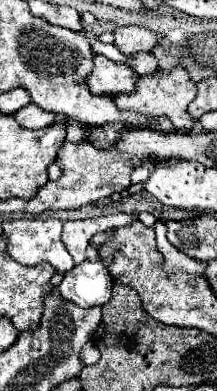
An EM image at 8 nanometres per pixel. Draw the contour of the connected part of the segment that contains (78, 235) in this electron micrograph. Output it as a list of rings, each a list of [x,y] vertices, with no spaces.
[[[113,213],[107,217],[95,217],[95,219],[83,219],[83,221],[65,221],[63,223],[63,243],[67,245],[67,251],[71,253],[75,263],[85,261],[85,245],[89,245],[89,239],[95,233],[109,231],[123,227],[131,223],[135,217],[127,213]]]

